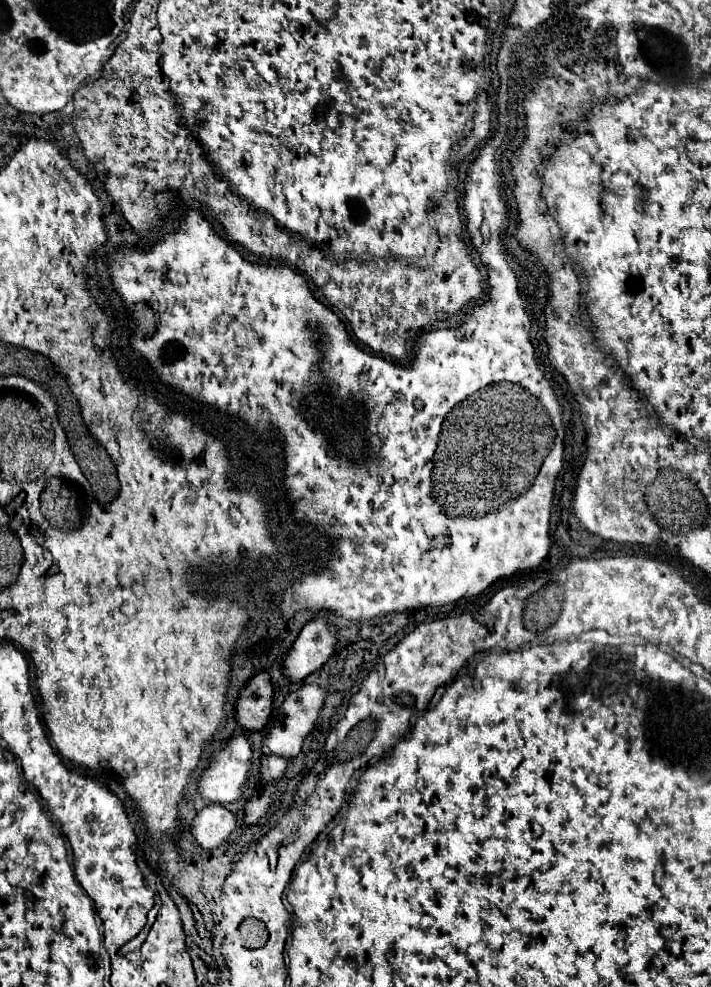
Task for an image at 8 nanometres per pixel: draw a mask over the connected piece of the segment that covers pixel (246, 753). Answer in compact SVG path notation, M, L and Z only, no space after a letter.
M232 737L228 745L212 757L210 767L198 779L198 791L202 797L220 805L238 801L248 783L250 759L252 747L248 737Z

